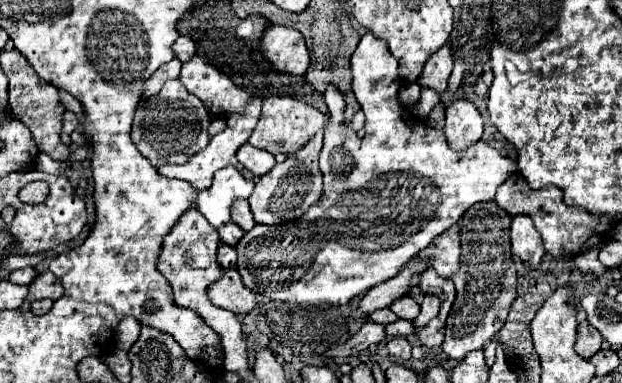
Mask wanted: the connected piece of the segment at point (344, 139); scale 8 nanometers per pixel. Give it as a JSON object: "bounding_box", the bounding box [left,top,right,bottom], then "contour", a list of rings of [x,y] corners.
{"bounding_box":[235,33,513,305],"contour":[[[365,33],[351,57],[351,69],[353,69],[353,81],[351,81],[351,87],[353,87],[353,93],[355,93],[355,99],[359,101],[361,109],[365,111],[365,135],[359,137],[355,131],[351,129],[345,129],[343,127],[344,121],[344,107],[345,101],[343,101],[343,95],[335,89],[335,87],[329,87],[327,93],[325,93],[325,101],[327,101],[327,107],[329,107],[329,120],[323,137],[323,149],[321,149],[321,157],[319,157],[319,163],[321,163],[321,173],[323,173],[323,195],[321,199],[303,215],[299,217],[297,221],[293,223],[283,223],[283,225],[255,225],[249,233],[245,233],[241,237],[241,241],[235,245],[237,249],[237,255],[239,255],[239,263],[237,263],[237,269],[241,273],[241,279],[245,283],[245,287],[249,287],[253,293],[259,293],[267,299],[277,299],[277,301],[287,301],[287,303],[311,303],[311,305],[319,305],[319,303],[337,303],[337,305],[345,305],[349,303],[353,297],[357,297],[359,293],[363,291],[369,291],[371,287],[375,287],[375,283],[383,283],[391,277],[395,277],[401,267],[405,263],[409,263],[413,257],[417,257],[417,253],[421,249],[425,249],[435,237],[439,237],[447,227],[455,225],[457,219],[475,203],[481,203],[481,201],[491,201],[495,197],[495,191],[501,183],[507,181],[507,177],[513,173],[513,161],[503,157],[497,149],[489,147],[485,141],[479,141],[475,143],[475,147],[469,147],[467,151],[463,153],[457,153],[457,151],[451,151],[445,135],[441,129],[433,129],[421,121],[417,121],[415,115],[407,115],[405,109],[399,105],[397,101],[397,93],[399,93],[399,87],[401,87],[401,79],[399,79],[399,73],[397,73],[397,59],[391,55],[387,43],[375,39],[371,33]]]}

